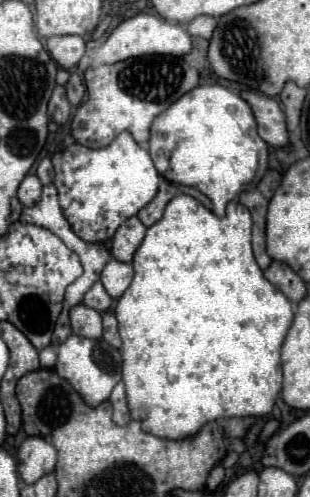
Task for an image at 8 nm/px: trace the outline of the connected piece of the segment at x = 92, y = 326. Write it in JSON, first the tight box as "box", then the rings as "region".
{"box":[71,304,101,338],"region":[[[77,304],[71,310],[71,328],[73,334],[81,334],[85,338],[101,338],[101,314],[85,304]]]}

